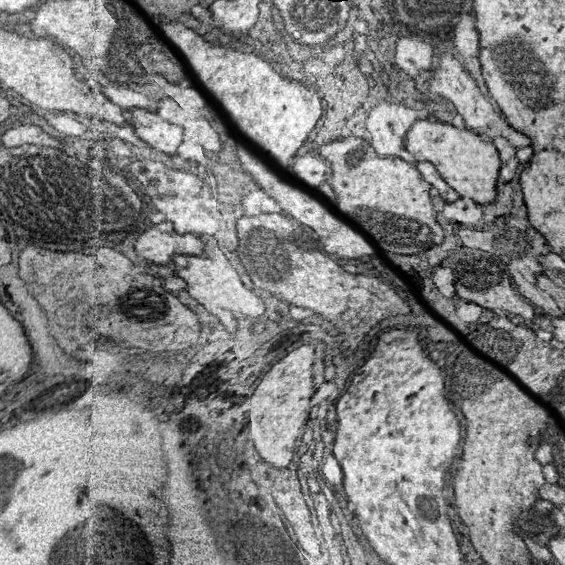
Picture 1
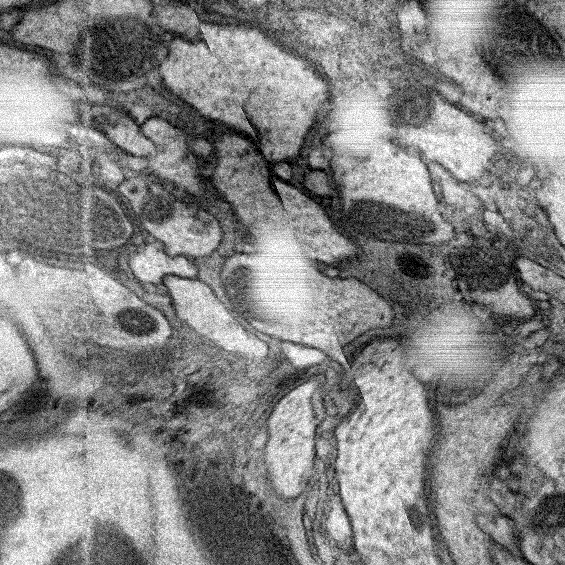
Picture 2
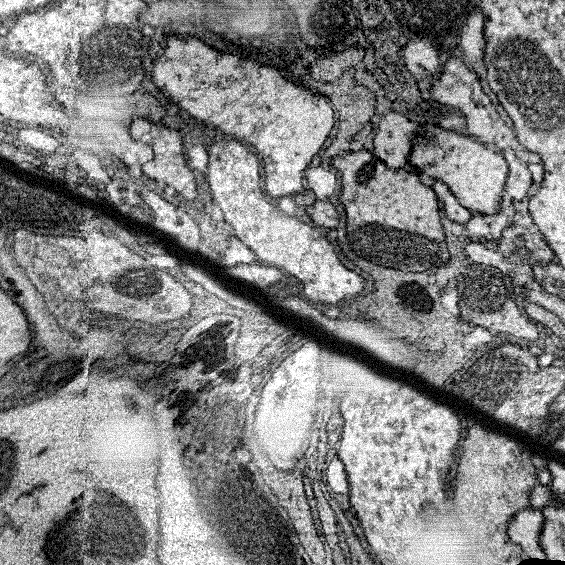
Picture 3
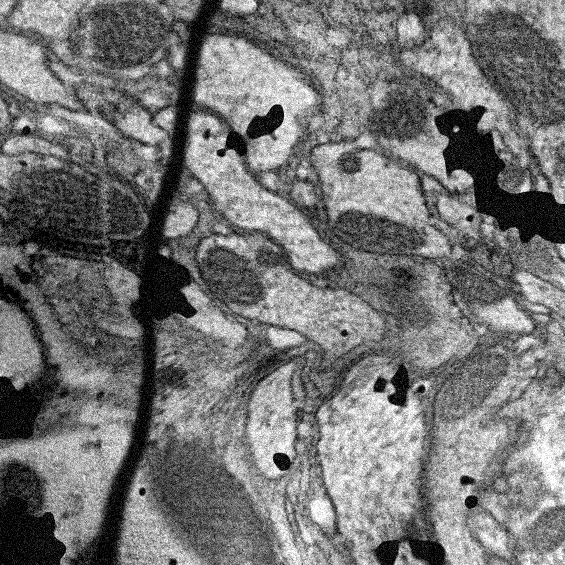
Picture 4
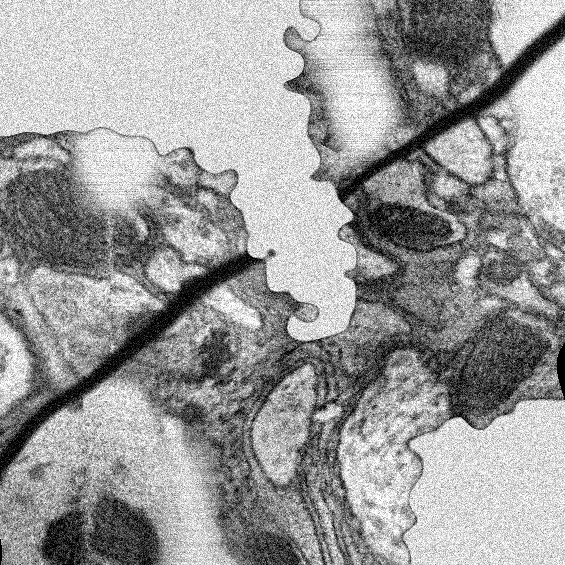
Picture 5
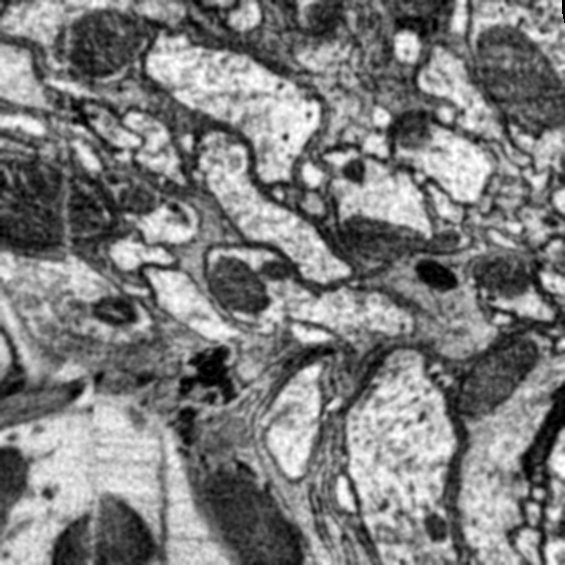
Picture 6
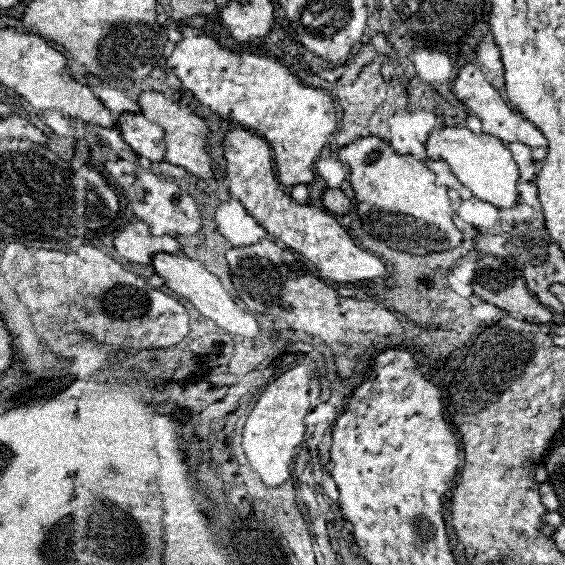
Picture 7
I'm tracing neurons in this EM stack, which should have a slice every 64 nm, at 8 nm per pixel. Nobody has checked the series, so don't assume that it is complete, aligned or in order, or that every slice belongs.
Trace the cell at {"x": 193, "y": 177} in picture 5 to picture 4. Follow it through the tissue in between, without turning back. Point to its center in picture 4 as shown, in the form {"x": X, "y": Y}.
{"x": 128, "y": 116}

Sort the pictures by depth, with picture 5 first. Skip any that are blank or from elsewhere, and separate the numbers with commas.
5, 7, 1, 3, 6, 2, 4

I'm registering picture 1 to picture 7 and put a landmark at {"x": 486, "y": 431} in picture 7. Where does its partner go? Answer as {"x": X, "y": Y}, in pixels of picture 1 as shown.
{"x": 491, "y": 409}

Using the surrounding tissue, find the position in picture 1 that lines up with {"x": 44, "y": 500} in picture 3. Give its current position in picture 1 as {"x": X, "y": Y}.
{"x": 49, "y": 518}

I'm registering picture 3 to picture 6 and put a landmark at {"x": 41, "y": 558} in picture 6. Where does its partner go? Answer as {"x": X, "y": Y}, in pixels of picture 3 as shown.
{"x": 30, "y": 557}

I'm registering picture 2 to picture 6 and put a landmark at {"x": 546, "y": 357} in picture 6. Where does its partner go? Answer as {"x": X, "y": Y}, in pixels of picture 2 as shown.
{"x": 526, "y": 348}

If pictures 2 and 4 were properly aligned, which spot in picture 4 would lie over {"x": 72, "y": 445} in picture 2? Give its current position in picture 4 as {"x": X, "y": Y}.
{"x": 86, "y": 435}

